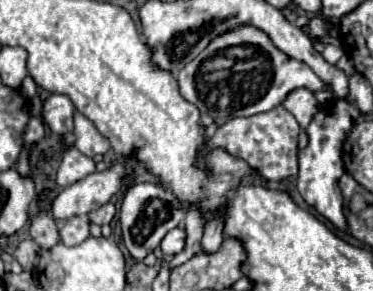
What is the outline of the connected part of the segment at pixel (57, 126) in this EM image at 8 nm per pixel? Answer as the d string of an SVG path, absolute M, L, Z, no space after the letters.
M51 95L43 103L43 117L55 135L65 135L73 131L73 111L75 107L65 95Z

